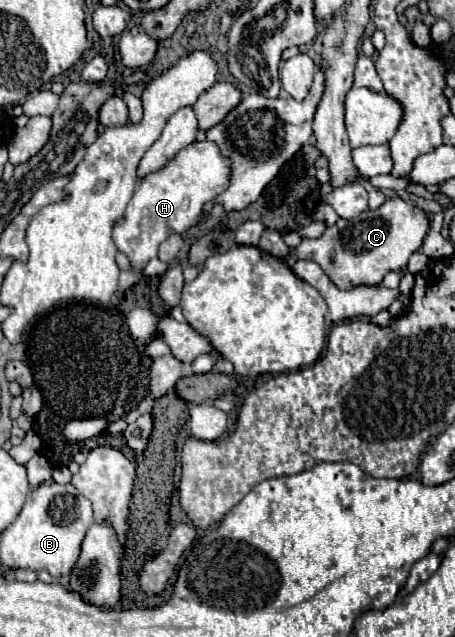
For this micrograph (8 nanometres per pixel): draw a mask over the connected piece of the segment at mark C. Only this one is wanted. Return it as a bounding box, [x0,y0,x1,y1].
[287,196,429,290]

